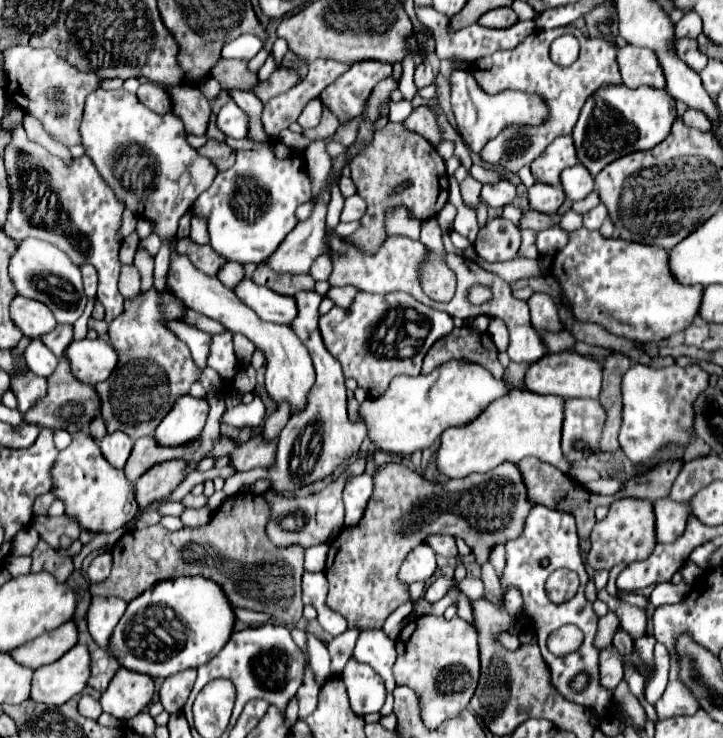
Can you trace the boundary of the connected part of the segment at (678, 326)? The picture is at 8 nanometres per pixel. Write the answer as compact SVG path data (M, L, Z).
M586 228L568 234L568 244L554 256L550 266L552 276L558 280L572 314L578 322L594 322L606 328L610 334L624 336L642 344L656 344L670 334L686 330L700 302L702 286L680 286L668 270L668 252L656 246L626 242L622 238L602 238L600 232L590 232Z

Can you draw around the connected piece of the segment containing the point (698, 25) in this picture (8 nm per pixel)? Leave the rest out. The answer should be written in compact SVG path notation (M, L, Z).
M686 12L682 20L674 26L676 38L698 38L702 34L702 22L696 12Z

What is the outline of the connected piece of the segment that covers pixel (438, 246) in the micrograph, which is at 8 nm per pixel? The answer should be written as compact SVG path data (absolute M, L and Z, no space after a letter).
M436 218L422 222L420 242L428 250L428 260L420 266L420 286L436 302L450 302L456 288L456 276L446 264L446 250Z

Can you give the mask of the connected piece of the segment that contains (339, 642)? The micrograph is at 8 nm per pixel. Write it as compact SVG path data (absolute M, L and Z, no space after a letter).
M348 628L346 632L342 632L340 636L332 638L328 642L328 650L330 650L330 660L332 660L332 674L338 676L346 662L352 658L352 650L354 650L354 644L358 640L362 630L356 630L356 628Z

